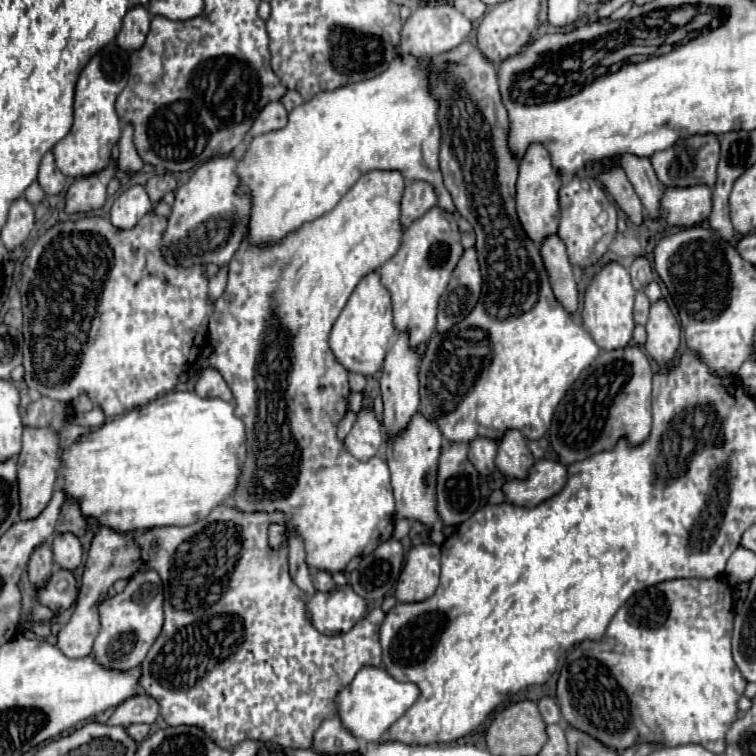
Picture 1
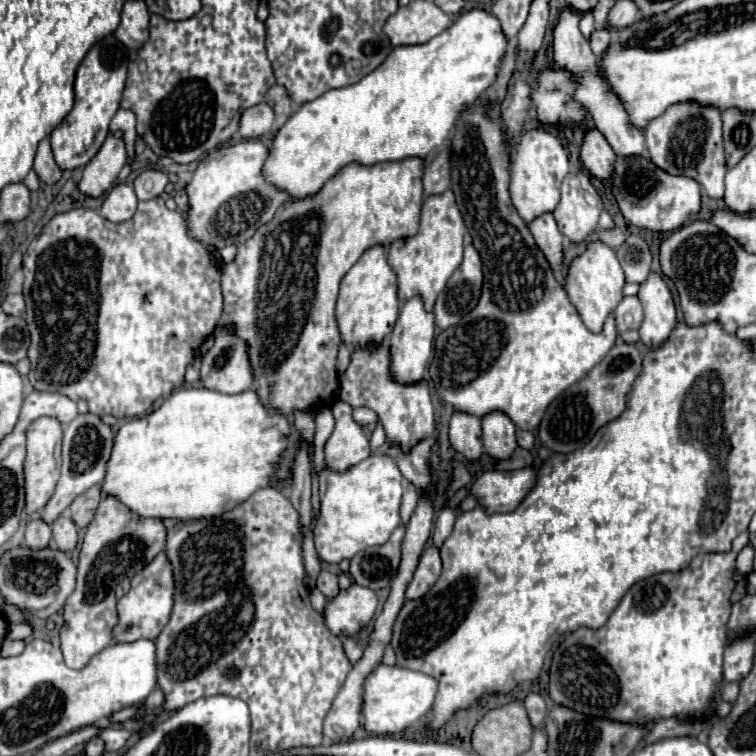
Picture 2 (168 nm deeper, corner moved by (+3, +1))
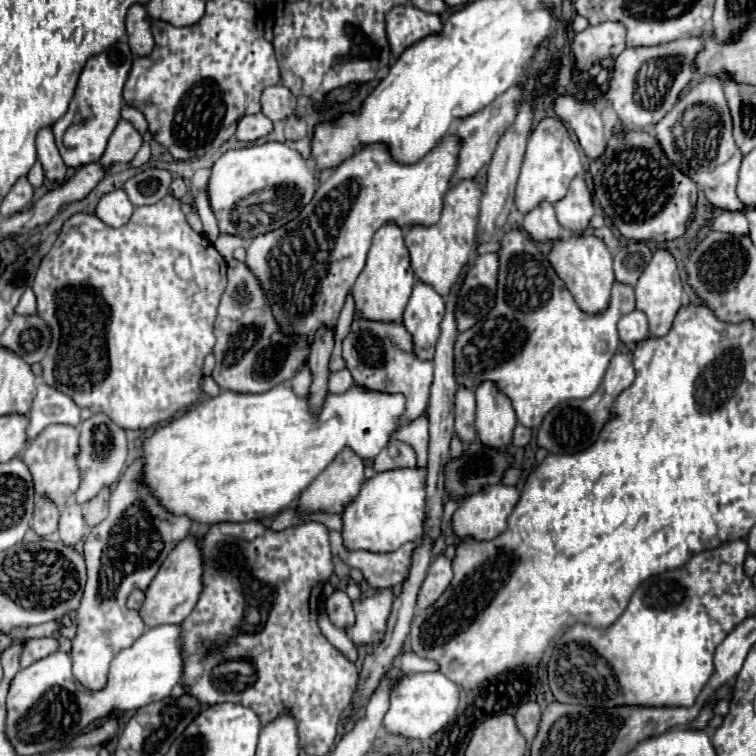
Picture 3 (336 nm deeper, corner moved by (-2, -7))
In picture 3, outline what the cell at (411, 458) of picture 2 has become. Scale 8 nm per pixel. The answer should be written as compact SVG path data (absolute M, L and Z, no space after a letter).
M392 440L376 458L374 458L374 470L384 472L384 470L394 470L396 466L406 466L406 468L416 468L416 452L410 444Z

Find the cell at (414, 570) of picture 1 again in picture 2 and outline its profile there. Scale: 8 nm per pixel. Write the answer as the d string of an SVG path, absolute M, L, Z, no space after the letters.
M435 546L427 548L423 554L421 554L421 560L419 560L419 566L417 566L417 572L407 588L407 600L415 600L415 598L421 598L439 578L441 574L441 558L439 558L439 550Z

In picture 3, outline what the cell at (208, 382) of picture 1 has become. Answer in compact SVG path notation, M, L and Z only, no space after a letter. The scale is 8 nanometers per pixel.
M238 260L228 262L228 286L220 300L214 334L216 368L212 378L220 388L242 394L268 392L280 382L292 380L294 374L304 368L310 352L308 344L300 336L284 336L278 330L258 280L246 268L246 264Z

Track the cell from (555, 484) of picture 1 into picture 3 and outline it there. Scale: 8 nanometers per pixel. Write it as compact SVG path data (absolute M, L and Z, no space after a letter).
M506 484L486 486L486 488L482 488L482 492L468 496L460 504L460 508L454 512L454 516L452 516L454 532L460 538L472 536L476 540L492 540L494 536L498 536L506 530L506 518L510 516L510 512L514 510L518 500L520 500L520 490L516 486L506 486Z

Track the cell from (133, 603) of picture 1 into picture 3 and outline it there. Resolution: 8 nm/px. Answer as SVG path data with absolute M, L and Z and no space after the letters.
M184 538L170 556L162 562L158 574L150 582L150 586L144 590L144 602L138 610L144 624L148 628L160 626L160 624L182 624L184 618L194 610L198 602L198 594L202 590L202 560L200 550L194 538Z

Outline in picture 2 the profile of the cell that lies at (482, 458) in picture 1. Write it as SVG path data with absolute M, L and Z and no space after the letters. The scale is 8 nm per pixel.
M453 412L449 422L451 446L467 460L479 460L483 452L481 444L481 420L467 412Z

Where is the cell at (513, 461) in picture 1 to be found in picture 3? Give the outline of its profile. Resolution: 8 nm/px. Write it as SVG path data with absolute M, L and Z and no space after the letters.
M482 382L476 388L476 406L478 406L476 408L476 430L480 432L482 444L486 444L488 448L506 448L506 446L510 446L518 420L516 420L516 412L512 408L508 396L498 392L498 388L492 382Z

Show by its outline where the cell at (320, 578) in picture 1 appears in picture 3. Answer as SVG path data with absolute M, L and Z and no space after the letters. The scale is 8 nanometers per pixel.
M336 590L328 600L326 600L326 612L330 616L330 620L340 626L346 628L354 622L354 612L352 612L352 602L348 598L348 594L344 590Z

